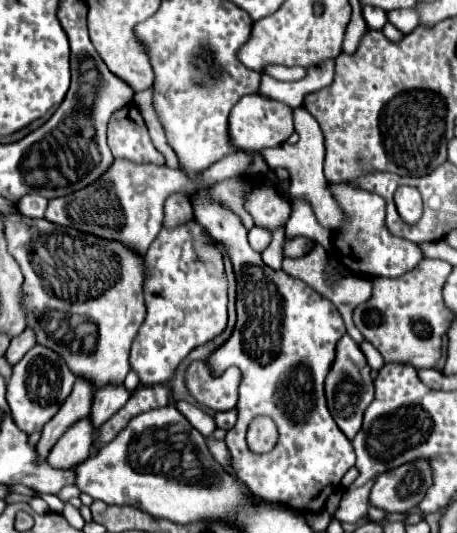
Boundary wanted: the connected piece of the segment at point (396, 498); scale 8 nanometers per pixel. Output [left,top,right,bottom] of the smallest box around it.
[369,460,433,512]

